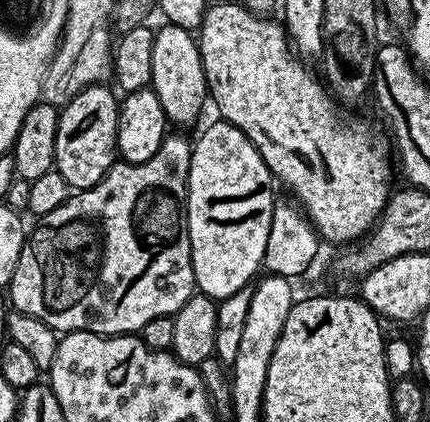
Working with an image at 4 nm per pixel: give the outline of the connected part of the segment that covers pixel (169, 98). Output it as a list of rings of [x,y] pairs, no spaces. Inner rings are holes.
[[[164,23],[161,26],[161,29],[157,28],[155,30],[154,71],[152,72],[150,87],[158,95],[158,103],[162,103],[162,111],[171,124],[173,121],[176,125],[192,125],[199,119],[200,112],[204,109],[204,101],[206,105],[209,100],[208,84],[206,83],[206,75],[200,58],[200,47],[197,38],[181,25]]]

